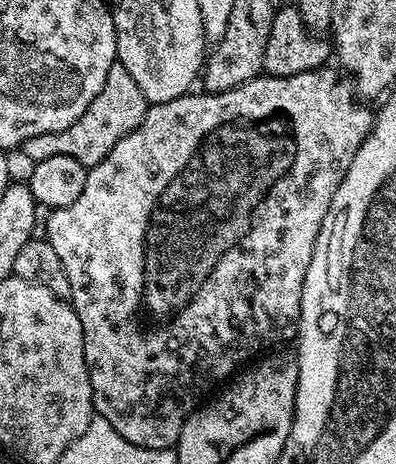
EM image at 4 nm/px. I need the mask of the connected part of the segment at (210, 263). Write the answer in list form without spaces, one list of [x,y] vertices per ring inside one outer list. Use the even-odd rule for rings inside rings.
[[[325,66],[306,70],[294,79],[261,74],[234,90],[204,92],[200,96],[185,94],[170,102],[151,105],[139,126],[126,134],[126,138],[122,138],[122,142],[118,142],[118,146],[102,158],[102,162],[88,169],[86,186],[82,186],[78,202],[53,208],[47,213],[46,239],[54,246],[70,280],[70,303],[82,322],[92,407],[95,415],[106,418],[106,422],[110,422],[110,426],[114,426],[126,442],[134,442],[134,446],[143,448],[172,448],[182,434],[186,418],[197,411],[198,405],[205,399],[207,388],[215,389],[221,382],[227,381],[237,369],[268,350],[263,348],[297,335],[302,286],[306,282],[306,270],[310,270],[310,258],[314,254],[322,222],[346,170],[350,170],[350,162],[354,162],[354,154],[358,154],[362,142],[371,134],[374,123],[373,109],[359,104],[364,102],[358,99],[353,81],[333,68]]]

